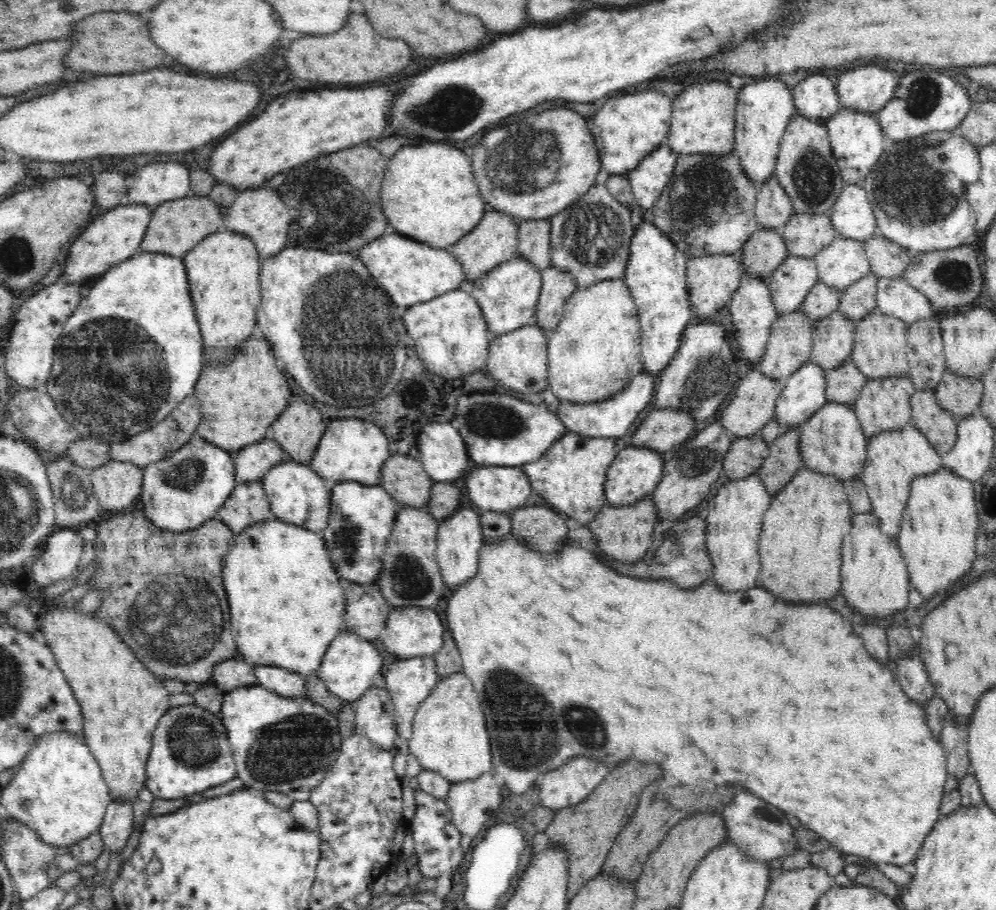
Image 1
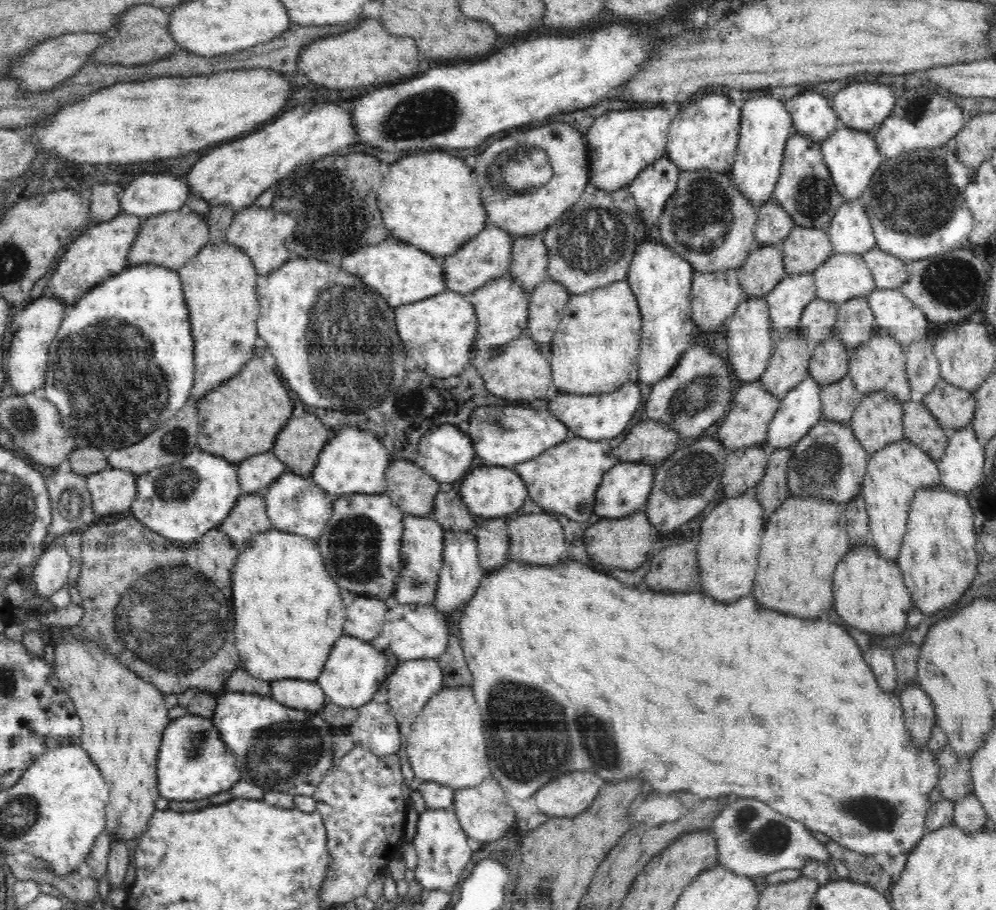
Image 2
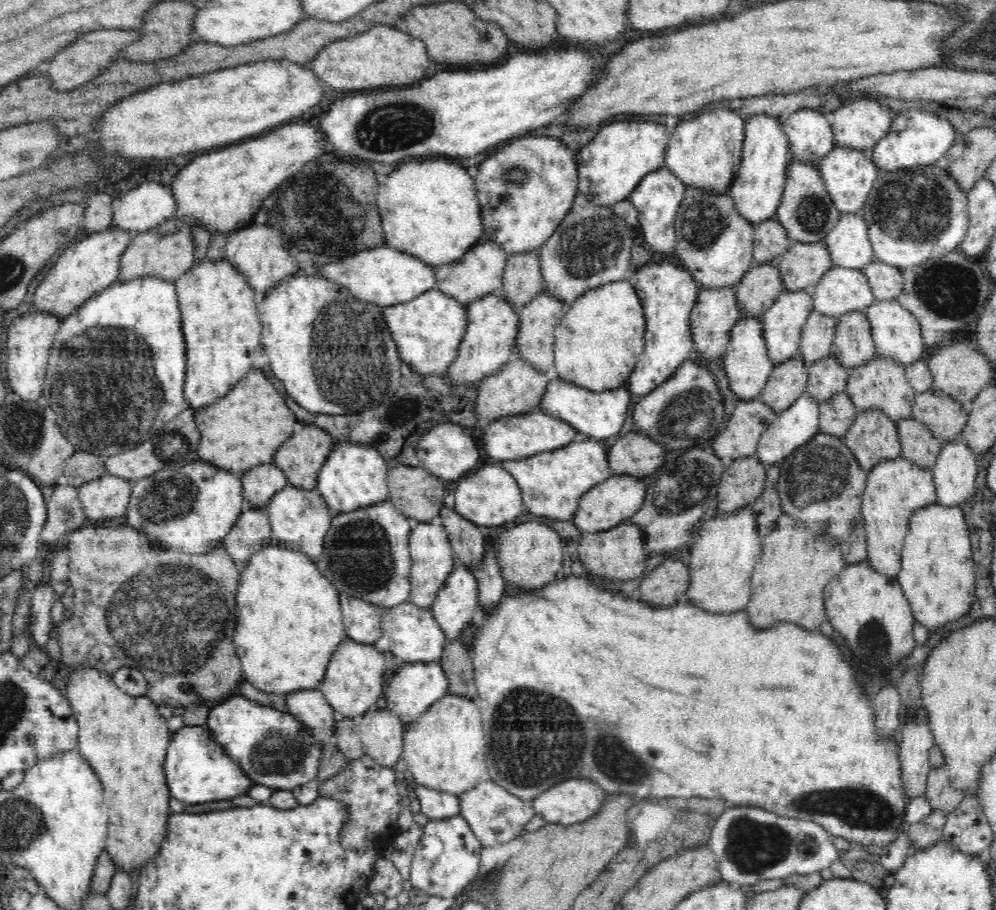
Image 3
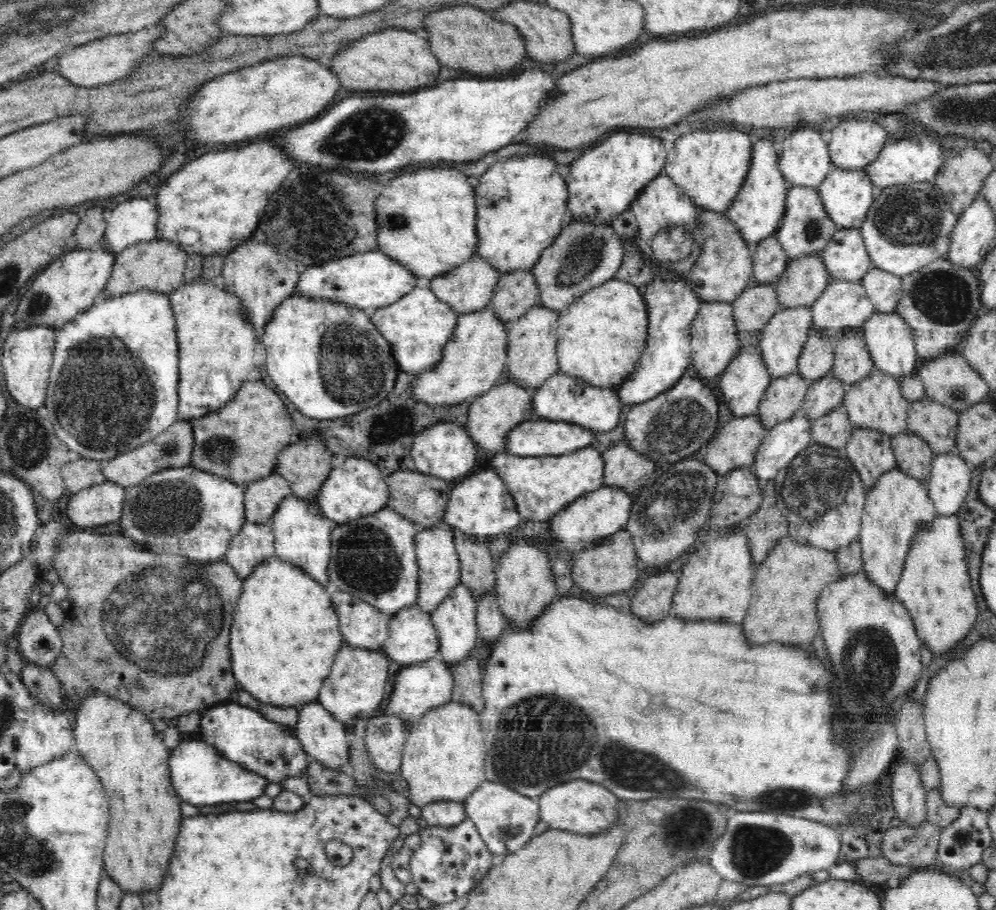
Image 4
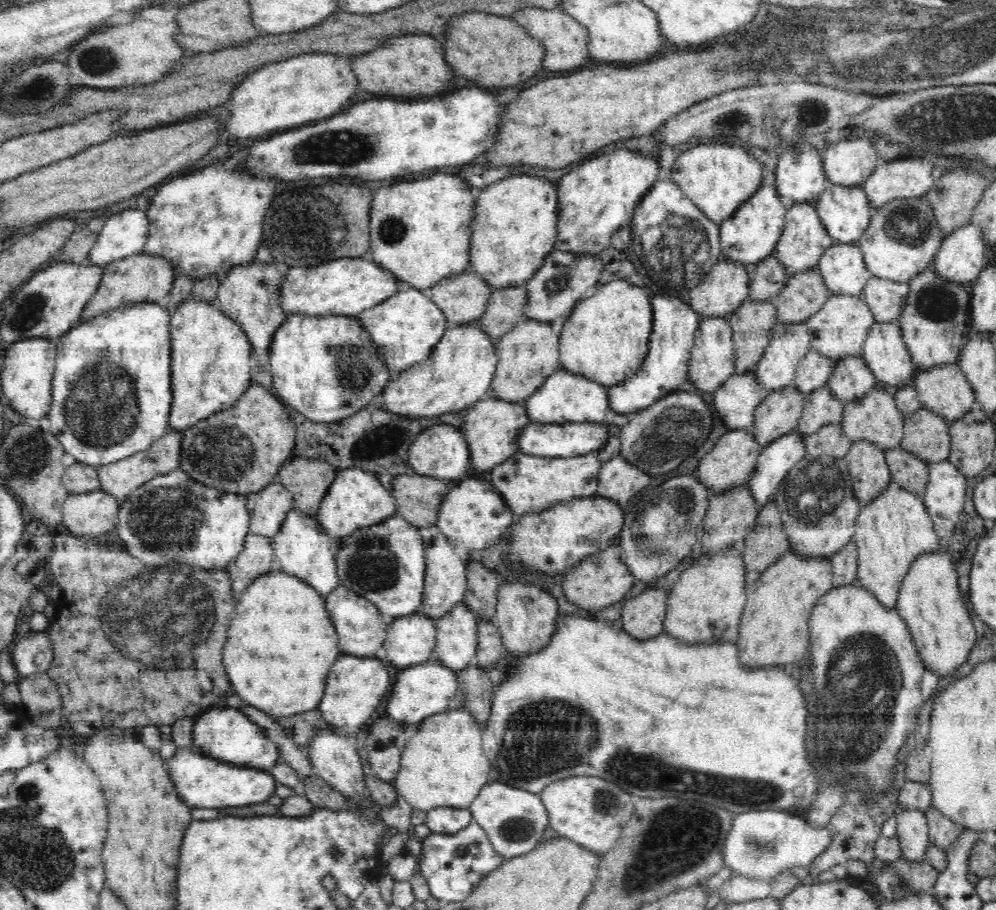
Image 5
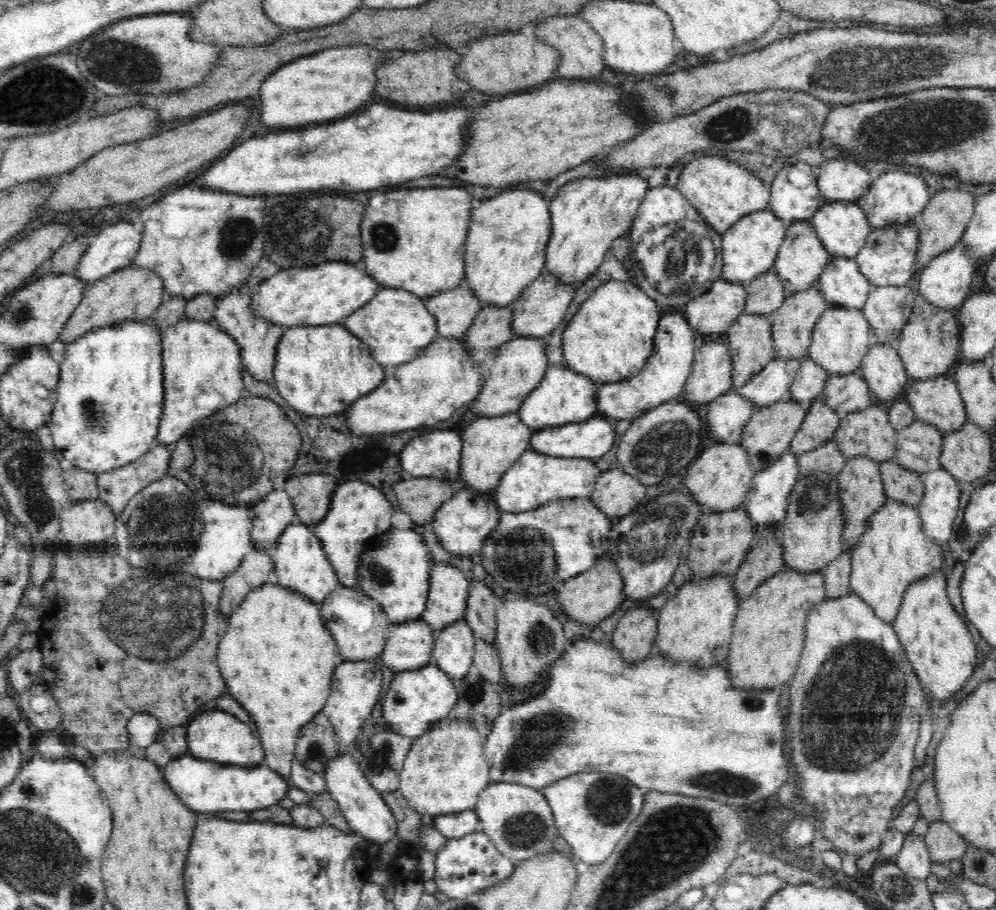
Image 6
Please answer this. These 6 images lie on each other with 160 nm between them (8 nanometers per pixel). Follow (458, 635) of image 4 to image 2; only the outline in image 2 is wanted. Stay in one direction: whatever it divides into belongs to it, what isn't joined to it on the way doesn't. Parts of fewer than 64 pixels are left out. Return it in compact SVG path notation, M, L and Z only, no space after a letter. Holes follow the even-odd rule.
M468 531L447 532L444 535L444 544L437 596L432 604L440 613L448 616L454 610L461 610L463 604L474 596L485 573L480 567L478 547L473 533L468 533Z

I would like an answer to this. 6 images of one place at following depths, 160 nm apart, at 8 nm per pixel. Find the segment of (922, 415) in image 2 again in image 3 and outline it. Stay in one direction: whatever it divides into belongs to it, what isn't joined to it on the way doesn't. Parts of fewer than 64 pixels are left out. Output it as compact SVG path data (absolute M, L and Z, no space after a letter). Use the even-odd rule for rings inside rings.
M906 418L895 424L900 437L902 457L906 457L908 461L914 461L918 467L934 468L944 442L914 418Z

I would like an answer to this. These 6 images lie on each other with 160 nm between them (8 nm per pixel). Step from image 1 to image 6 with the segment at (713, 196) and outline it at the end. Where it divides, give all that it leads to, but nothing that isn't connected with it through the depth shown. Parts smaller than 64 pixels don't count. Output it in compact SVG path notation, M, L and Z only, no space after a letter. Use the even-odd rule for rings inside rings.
M720 279L713 283L710 289L700 296L695 297L686 304L686 321L694 329L699 339L706 341L722 341L722 336L731 324L745 312L747 292L745 284L730 283Z

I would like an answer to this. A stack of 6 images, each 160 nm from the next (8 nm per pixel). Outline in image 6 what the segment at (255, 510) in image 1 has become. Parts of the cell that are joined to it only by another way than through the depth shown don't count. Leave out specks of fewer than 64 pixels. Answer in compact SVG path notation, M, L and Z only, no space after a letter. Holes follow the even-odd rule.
M253 550L222 581L223 590L218 609L224 617L229 618L250 591L259 585L277 582L274 561L270 553Z

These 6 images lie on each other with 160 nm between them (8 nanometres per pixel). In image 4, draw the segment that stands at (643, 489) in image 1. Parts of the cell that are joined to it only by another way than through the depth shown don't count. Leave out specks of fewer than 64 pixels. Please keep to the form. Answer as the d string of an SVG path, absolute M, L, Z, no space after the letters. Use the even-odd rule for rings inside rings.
M602 485L598 490L580 496L566 508L557 512L549 520L549 530L553 538L554 547L578 553L580 551L600 545L607 536L621 531L627 525L632 498L626 490L620 487Z

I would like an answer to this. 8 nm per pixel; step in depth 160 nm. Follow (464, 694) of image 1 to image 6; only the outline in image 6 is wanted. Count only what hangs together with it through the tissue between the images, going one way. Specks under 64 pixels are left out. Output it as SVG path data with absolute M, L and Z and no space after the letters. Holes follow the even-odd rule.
M440 719L422 736L414 739L399 772L398 790L416 812L421 815L429 814L432 818L473 809L480 792L491 782L489 766L486 764L486 756L482 756L482 748L483 740L480 738L480 733L470 721Z

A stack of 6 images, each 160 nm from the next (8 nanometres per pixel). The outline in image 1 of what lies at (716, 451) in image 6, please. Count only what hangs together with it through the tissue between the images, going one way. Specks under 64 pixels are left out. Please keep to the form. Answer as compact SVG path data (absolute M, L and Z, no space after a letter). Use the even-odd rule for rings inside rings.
M757 368L750 370L741 375L734 398L724 408L719 422L732 439L758 435L762 428L765 428L766 424L775 418L777 400L782 395L783 389L784 381L764 376Z

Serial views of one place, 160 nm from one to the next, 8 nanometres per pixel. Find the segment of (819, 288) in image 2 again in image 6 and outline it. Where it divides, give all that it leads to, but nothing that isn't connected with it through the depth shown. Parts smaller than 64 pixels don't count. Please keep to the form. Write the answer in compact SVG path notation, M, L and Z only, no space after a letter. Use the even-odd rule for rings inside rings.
M829 306L815 324L808 359L816 362L830 375L848 376L860 371L868 349L873 343L872 332L863 309Z

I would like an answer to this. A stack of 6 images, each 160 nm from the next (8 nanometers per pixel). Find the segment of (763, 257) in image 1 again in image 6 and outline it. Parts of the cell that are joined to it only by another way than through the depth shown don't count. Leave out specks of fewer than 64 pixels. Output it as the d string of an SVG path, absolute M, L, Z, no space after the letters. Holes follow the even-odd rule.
M744 312L725 332L726 345L732 358L733 387L735 389L744 386L758 372L761 372L766 364L769 364L770 361L777 357L771 328L772 323L770 323L766 315L753 315Z

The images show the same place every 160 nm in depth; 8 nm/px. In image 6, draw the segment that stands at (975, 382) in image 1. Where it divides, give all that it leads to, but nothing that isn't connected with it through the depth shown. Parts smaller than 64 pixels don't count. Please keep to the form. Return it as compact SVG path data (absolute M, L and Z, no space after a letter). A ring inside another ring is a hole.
M916 420L897 432L893 460L919 475L938 470L941 468L942 438L938 428Z

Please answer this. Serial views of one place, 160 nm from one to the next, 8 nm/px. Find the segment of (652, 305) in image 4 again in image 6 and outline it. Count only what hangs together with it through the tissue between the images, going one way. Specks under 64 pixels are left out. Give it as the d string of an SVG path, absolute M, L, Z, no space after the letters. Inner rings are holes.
M668 312L660 318L658 332L654 339L654 352L639 374L626 382L599 384L597 390L597 408L612 419L638 419L645 412L674 401L683 393L695 360L699 337L682 314Z

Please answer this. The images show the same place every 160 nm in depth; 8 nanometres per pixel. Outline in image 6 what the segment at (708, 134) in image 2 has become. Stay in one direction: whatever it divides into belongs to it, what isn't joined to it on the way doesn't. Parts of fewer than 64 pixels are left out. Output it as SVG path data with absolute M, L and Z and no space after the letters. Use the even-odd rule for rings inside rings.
M721 156L696 157L685 164L675 187L719 235L743 216L768 208L771 197L771 187L758 176L746 167Z

